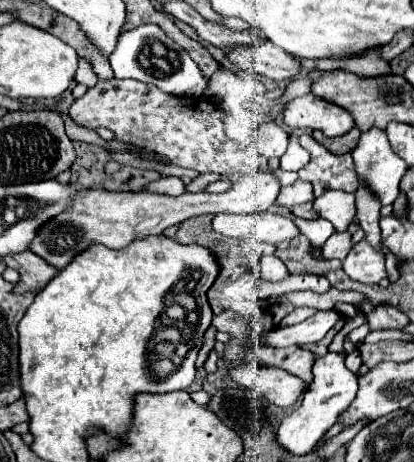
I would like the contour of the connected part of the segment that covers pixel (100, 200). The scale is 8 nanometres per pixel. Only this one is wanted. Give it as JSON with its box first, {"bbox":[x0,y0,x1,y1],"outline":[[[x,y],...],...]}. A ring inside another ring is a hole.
{"bbox":[31,171,279,269],"outline":[[[273,171],[267,173],[251,173],[239,177],[229,191],[225,193],[187,193],[179,197],[157,195],[157,193],[113,193],[107,189],[91,189],[85,193],[75,195],[73,205],[63,215],[57,215],[51,223],[45,223],[39,229],[37,239],[31,243],[31,251],[41,255],[47,263],[57,269],[63,269],[75,253],[85,251],[91,243],[103,243],[109,249],[123,249],[135,237],[159,235],[167,227],[177,225],[189,217],[203,215],[203,213],[261,213],[267,211],[277,195],[279,195],[279,179]]]}

